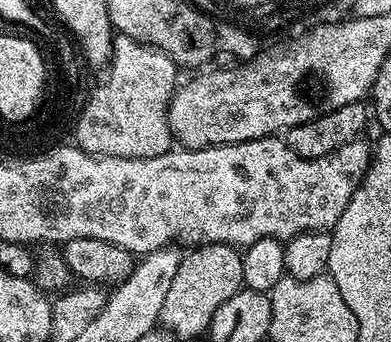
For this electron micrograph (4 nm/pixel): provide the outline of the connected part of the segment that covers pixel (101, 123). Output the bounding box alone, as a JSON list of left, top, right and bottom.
[74,35,178,158]

